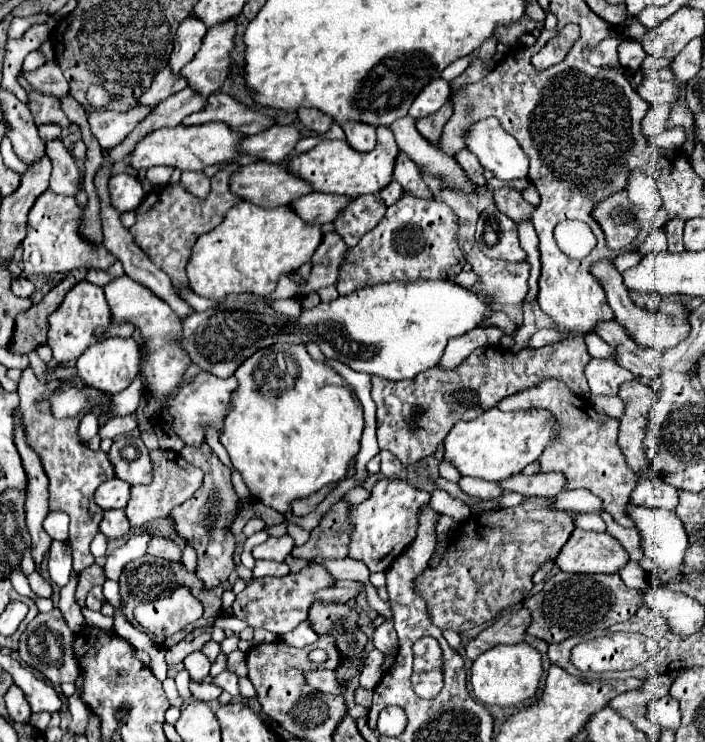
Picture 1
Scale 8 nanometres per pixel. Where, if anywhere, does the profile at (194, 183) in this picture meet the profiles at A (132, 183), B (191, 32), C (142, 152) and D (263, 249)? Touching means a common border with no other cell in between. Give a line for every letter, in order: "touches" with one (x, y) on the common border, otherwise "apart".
A: apart
B: apart
C: touches (191, 169)
D: apart

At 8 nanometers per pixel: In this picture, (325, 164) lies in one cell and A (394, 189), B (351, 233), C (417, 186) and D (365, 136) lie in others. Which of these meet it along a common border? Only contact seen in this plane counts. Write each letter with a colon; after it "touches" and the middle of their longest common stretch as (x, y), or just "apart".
A: touches (385, 186)
B: touches (364, 194)
C: touches (395, 164)
D: touches (366, 151)

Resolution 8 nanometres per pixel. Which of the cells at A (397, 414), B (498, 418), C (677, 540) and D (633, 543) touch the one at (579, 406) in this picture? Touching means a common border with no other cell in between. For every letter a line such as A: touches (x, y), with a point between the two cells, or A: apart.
A: touches (543, 380)
B: touches (537, 408)
C: touches (629, 516)
D: touches (615, 520)

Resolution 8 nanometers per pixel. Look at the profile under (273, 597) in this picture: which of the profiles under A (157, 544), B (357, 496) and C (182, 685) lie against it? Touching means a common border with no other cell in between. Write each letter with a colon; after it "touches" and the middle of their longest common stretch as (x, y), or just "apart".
A: apart
B: apart
C: apart

